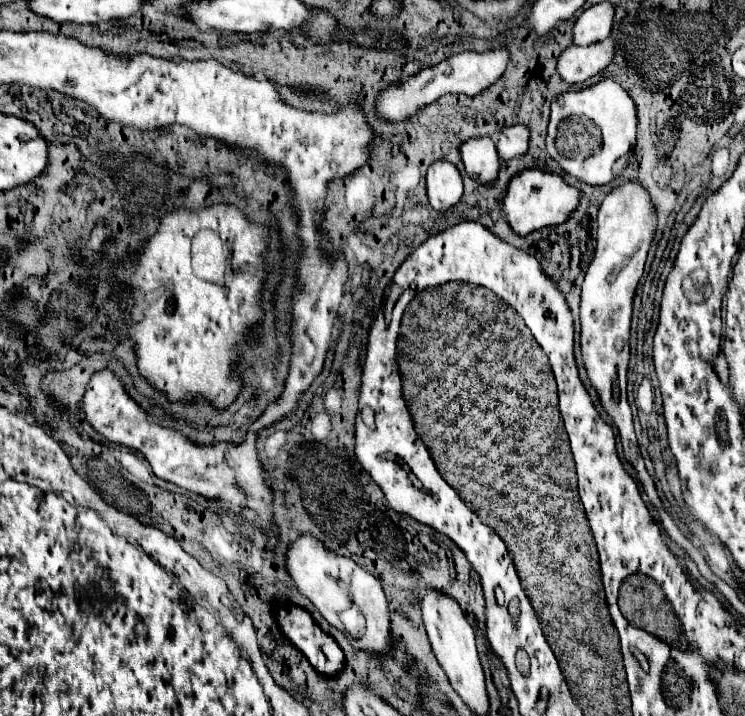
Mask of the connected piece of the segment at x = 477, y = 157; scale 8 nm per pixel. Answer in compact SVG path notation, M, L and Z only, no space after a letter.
M474 138L460 146L460 156L472 180L488 186L496 184L500 172L500 156L494 138Z

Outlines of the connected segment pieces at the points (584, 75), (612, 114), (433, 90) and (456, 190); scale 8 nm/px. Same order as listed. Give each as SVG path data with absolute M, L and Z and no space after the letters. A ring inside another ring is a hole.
M610 38L590 46L570 44L558 58L558 74L568 84L580 84L604 70L612 62L614 52L616 46Z
M604 78L584 90L564 92L554 98L546 148L548 154L578 182L602 186L620 176L616 174L616 164L622 160L624 166L626 158L634 152L636 130L638 130L638 114L632 96L618 82ZM568 122L582 122L576 142L572 142L572 154L566 154L558 148L558 138L566 138L566 134L572 134Z
M506 46L488 50L488 52L460 52L454 54L452 58L440 62L434 68L426 68L418 72L418 76L408 78L400 86L390 86L386 92L380 94L378 98L378 114L390 122L406 122L414 112L424 108L426 104L432 104L438 100L442 94L466 94L466 96L476 96L482 90L490 88L492 84L498 82L498 78L504 74L506 64L510 60L510 50Z
M438 160L428 168L426 188L430 206L438 212L446 212L448 208L452 208L462 198L464 192L458 168L446 160Z

